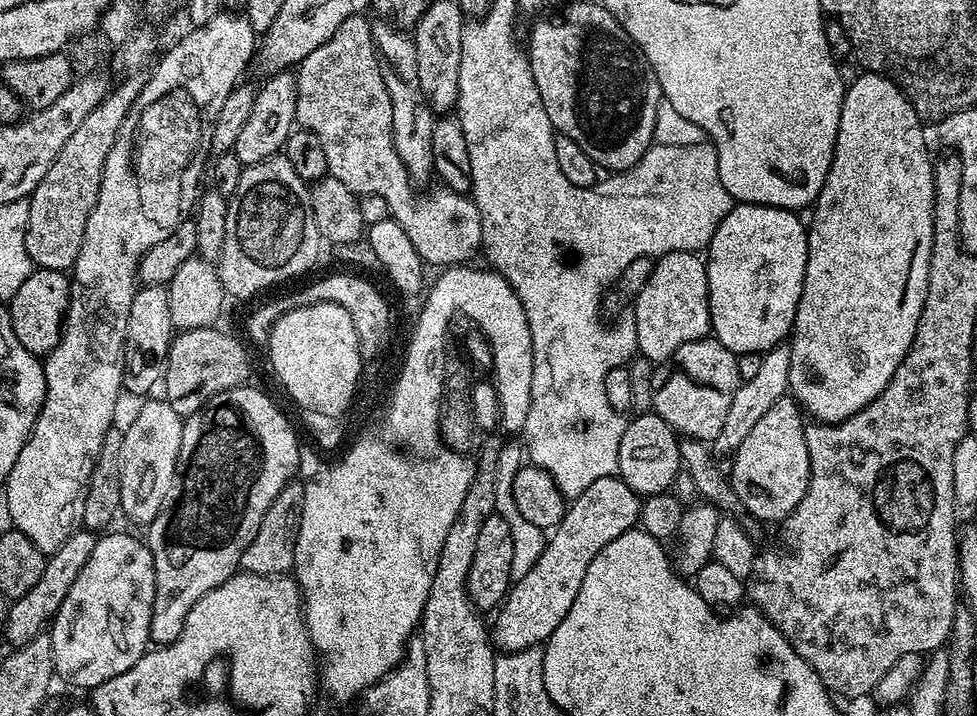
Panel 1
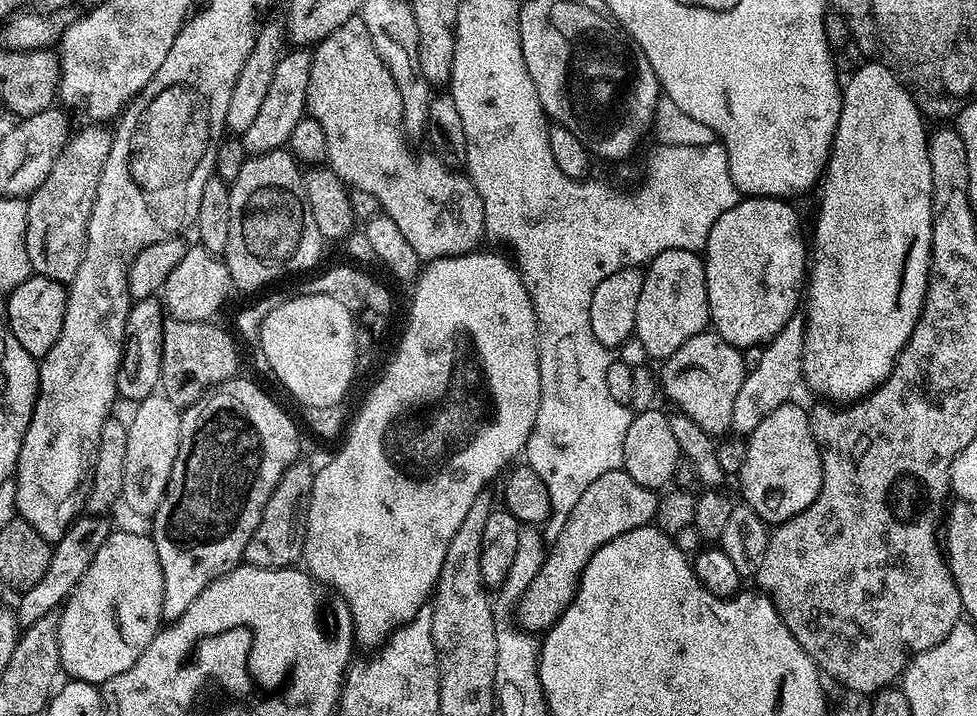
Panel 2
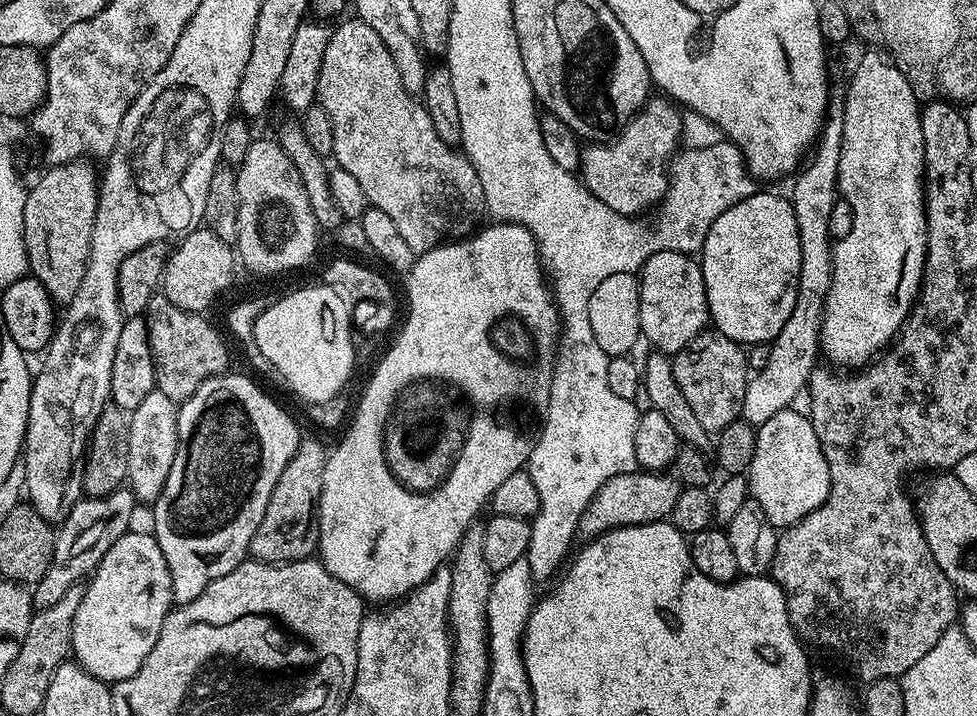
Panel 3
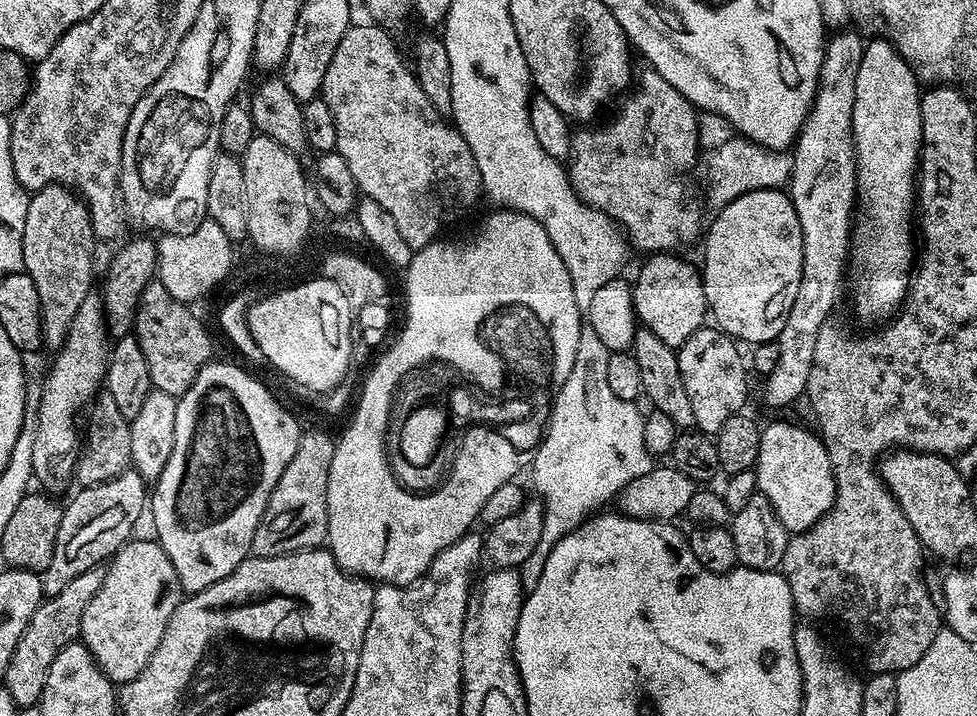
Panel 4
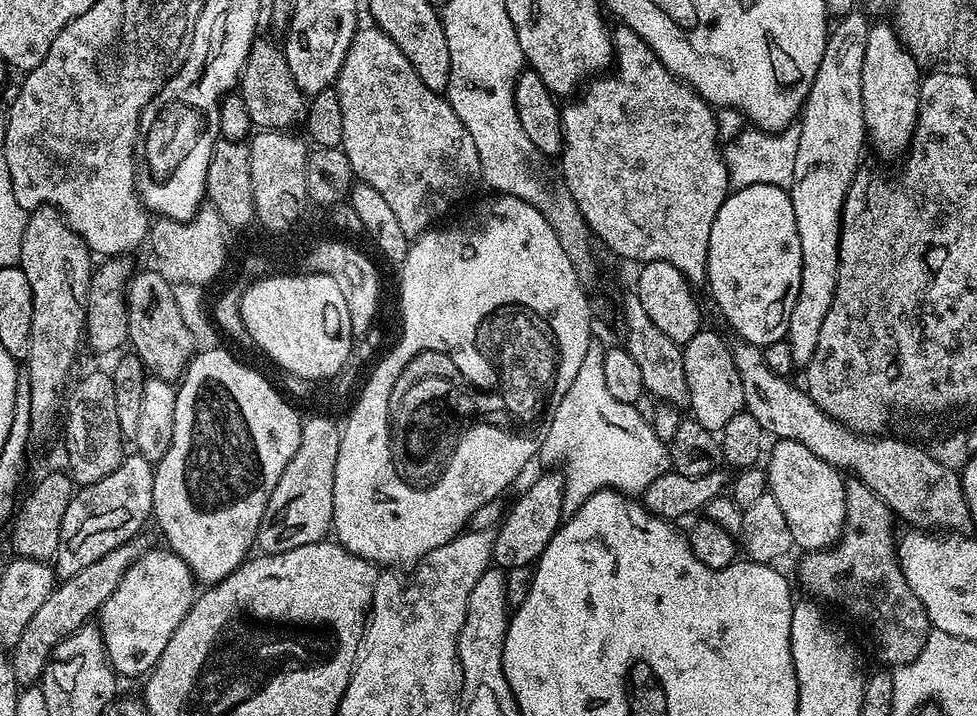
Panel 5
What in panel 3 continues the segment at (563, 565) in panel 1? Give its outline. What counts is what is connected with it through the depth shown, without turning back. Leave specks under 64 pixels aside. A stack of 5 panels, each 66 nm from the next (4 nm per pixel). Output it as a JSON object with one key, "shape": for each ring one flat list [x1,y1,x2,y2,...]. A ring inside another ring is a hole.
{"shape":[[637,470,618,474,610,478,610,482,602,485,586,506,580,520,579,535,584,535,584,538,595,538,615,528,642,526,659,520,667,521,674,510,674,502,678,502,681,487,675,475,664,472]]}

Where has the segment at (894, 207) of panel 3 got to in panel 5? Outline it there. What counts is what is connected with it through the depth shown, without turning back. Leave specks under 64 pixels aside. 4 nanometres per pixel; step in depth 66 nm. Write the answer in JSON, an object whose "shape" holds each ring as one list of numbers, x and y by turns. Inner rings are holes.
{"shape":[[873,23,866,38,866,59,862,62,862,110,867,139,888,158,907,153,916,129,920,109,921,65,898,38,891,23]]}

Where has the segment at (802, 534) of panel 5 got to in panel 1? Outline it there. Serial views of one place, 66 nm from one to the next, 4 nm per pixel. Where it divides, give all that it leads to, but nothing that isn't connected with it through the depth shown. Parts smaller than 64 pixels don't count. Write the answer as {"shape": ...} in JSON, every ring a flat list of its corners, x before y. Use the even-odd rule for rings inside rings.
{"shape":[[786,394,770,410,766,410,766,414,762,414,762,419,754,425,754,430,746,434,746,442,742,442,742,446,736,448,734,453,736,461,732,464,732,472,730,468,730,479,732,489,738,494,745,513,748,511,750,515,757,516,760,520,783,522,792,515,798,502,802,502,810,482,810,454,806,450,805,427,806,420,800,405,791,395]]}

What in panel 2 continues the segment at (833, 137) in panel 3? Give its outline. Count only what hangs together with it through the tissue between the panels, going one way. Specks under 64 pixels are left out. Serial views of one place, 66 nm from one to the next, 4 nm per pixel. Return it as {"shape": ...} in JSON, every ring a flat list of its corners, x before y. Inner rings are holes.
{"shape":[[797,314,791,316,782,326,780,333,763,345,762,362,758,366,747,369,742,390,738,390,738,398,734,398,734,414,731,431,736,434,751,434,766,418,766,414,774,414,778,406,789,403,793,399,792,391,802,380,802,364,804,358,804,323,805,317]]}

